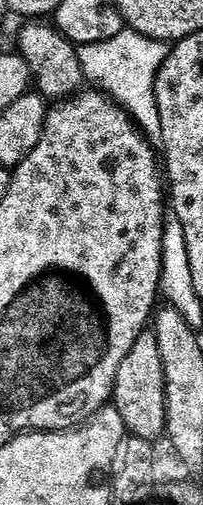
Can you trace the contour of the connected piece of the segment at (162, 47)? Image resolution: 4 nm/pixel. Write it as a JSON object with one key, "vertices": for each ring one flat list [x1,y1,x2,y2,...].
{"vertices":[[130,29,117,33,117,37,109,37,109,41,78,48,84,80,114,99,134,119,136,127,155,145,163,142,155,82,161,65,167,60,168,50,168,44,164,40,150,39]]}

